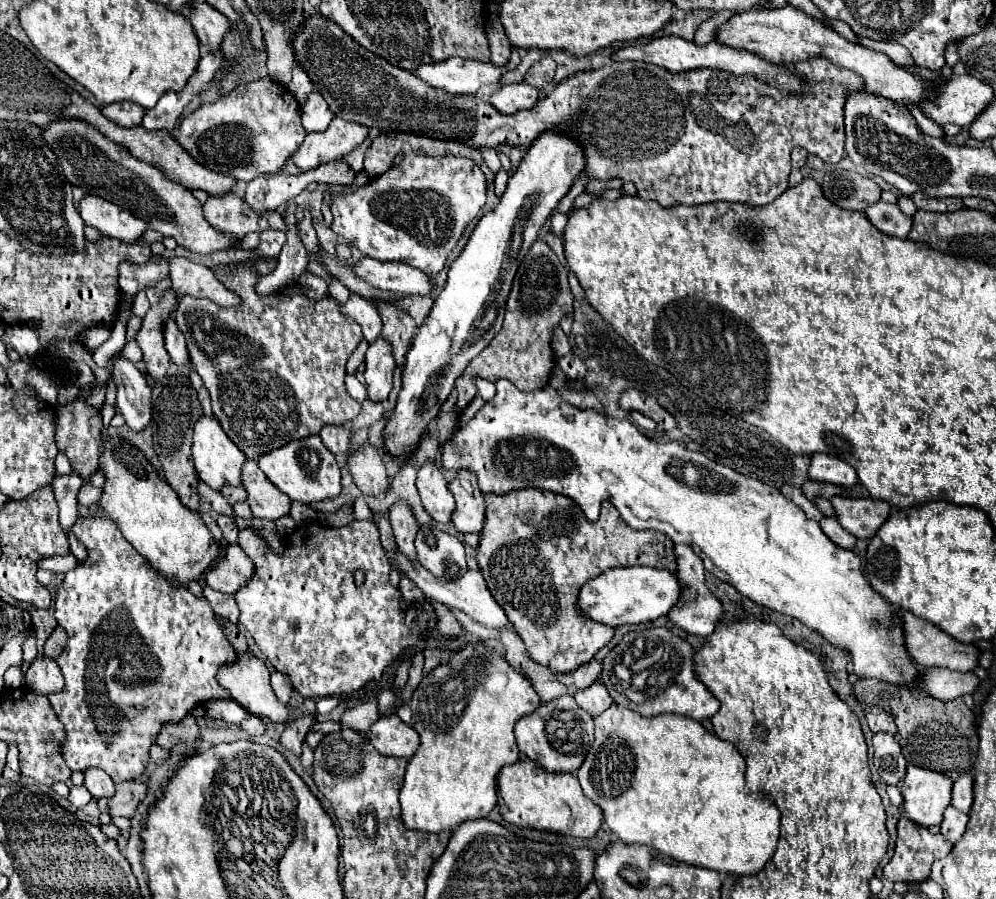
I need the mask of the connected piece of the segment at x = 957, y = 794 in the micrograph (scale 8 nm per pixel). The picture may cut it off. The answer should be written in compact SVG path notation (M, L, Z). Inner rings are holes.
M962 775L954 781L954 789L952 789L952 805L962 811L968 813L972 803L974 803L974 793L972 793L972 775Z

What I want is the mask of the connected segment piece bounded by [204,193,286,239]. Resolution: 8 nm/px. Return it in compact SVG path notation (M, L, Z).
M232 193L224 197L208 197L208 201L204 203L204 217L208 223L212 223L214 229L234 235L236 239L252 231L262 233L266 229L266 221L268 229L286 229L286 221L278 211L266 211L258 215L250 207L246 207L244 199Z

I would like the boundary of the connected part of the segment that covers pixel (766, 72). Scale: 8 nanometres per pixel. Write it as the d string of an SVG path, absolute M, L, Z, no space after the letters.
M666 35L666 37L658 37L658 39L652 39L652 41L646 41L646 43L634 43L634 45L626 45L626 47L620 47L616 49L612 55L610 55L614 61L624 61L624 59L630 59L630 61L646 61L646 63L654 63L654 65L660 65L660 67L666 67L668 71L672 73L680 73L680 71L688 71L688 69L698 69L698 67L716 67L716 69L724 69L732 75L744 75L744 73L752 73L754 77L774 85L774 87L780 87L780 89L786 89L786 91L798 91L804 87L804 79L802 77L794 77L792 73L786 73L782 71L780 67L748 53L748 51L738 51L738 49L730 49L718 41L710 41L708 45L696 45L694 41L686 41L682 37L674 37L674 35Z

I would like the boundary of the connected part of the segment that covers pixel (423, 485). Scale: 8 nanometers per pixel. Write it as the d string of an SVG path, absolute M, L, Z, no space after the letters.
M426 461L420 467L416 487L420 491L424 509L438 523L450 523L450 515L454 511L454 497L446 485L448 483L436 463Z

